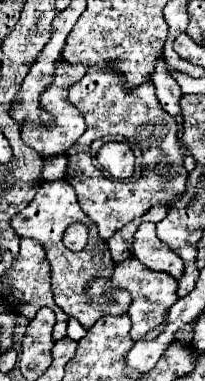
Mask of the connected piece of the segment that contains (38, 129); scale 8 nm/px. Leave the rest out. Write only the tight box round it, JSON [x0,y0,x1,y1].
[21,61,87,159]

